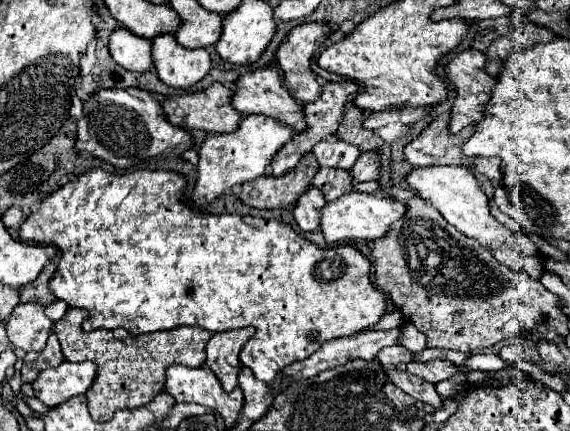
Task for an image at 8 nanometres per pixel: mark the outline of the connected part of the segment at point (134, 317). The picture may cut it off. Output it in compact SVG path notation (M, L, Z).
M89 169L81 175L75 175L69 183L65 183L63 187L59 187L57 191L47 195L41 201L39 211L29 215L21 223L19 237L23 241L45 243L45 245L53 245L53 247L59 249L61 259L59 259L57 271L53 273L53 277L49 281L49 291L57 299L65 301L69 307L81 307L81 309L89 311L89 317L83 323L83 331L119 329L121 327L121 329L129 331L131 335L143 335L143 333L167 331L167 329L173 329L173 327L179 327L179 325L199 325L199 327L203 327L211 333L219 333L219 331L243 329L243 327L251 325L257 331L251 337L251 341L245 345L245 349L241 351L239 359L245 367L249 367L253 371L253 375L259 381L273 383L277 379L277 375L283 371L283 367L291 365L293 361L307 359L313 351L317 351L317 347L321 347L329 339L345 337L345 335L353 335L353 333L369 329L385 313L385 295L379 289L375 289L371 279L369 279L371 263L355 247L339 245L339 247L331 247L331 249L319 249L311 241L297 235L289 225L285 225L283 221L275 221L275 219L241 217L241 215L205 215L205 213L199 213L199 211L191 211L185 203L181 203L181 191L185 189L185 185L187 185L185 177L175 173L175 171L139 169L139 171L127 173L127 175L113 175L113 173L107 173L103 169Z

